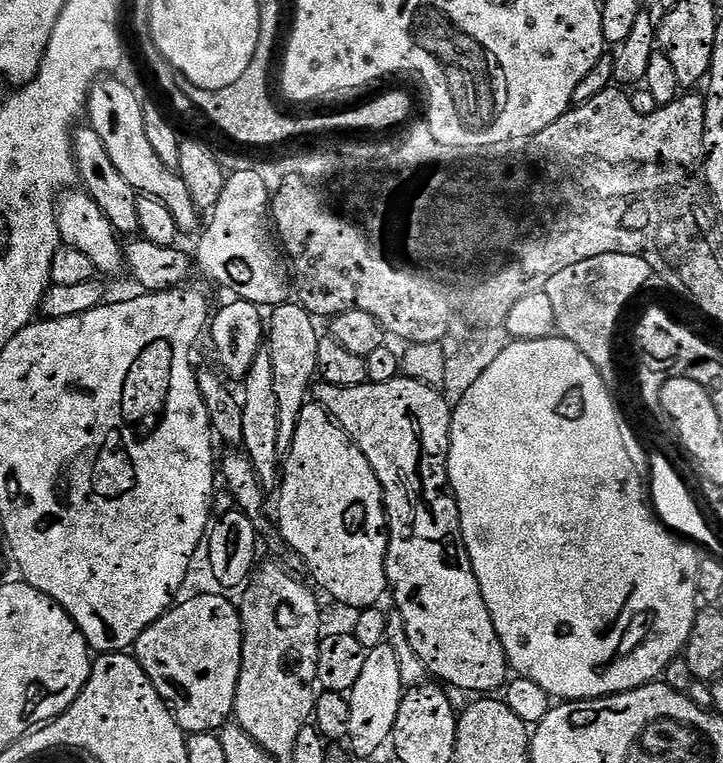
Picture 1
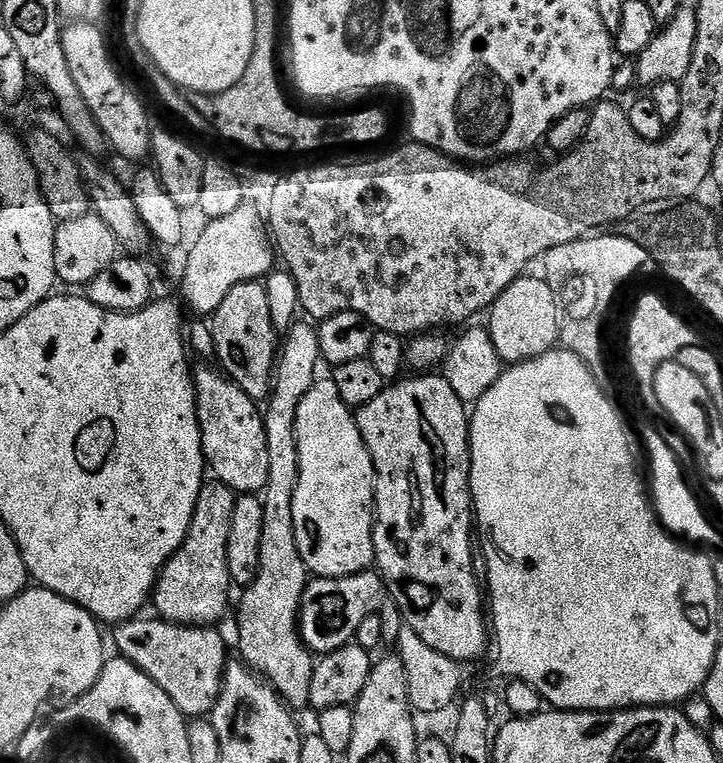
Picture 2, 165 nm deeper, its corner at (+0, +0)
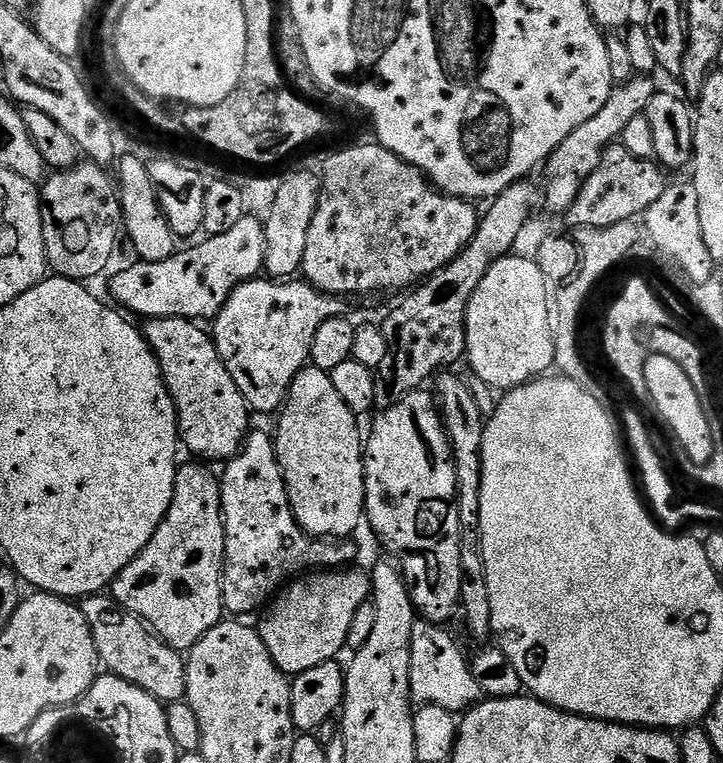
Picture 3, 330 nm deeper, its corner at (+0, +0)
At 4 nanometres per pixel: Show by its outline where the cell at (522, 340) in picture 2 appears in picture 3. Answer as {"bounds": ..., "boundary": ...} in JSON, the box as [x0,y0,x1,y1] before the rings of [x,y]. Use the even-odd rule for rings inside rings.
{"bounds":[465,254,555,390],"boundary":[[[509,254],[495,261],[489,272],[470,298],[465,314],[466,364],[472,367],[471,375],[495,390],[511,390],[530,384],[543,377],[555,362],[552,314],[548,309],[550,283],[543,276],[535,259]]]}

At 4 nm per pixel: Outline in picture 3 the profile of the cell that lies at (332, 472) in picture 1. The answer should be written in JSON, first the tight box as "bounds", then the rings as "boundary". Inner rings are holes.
{"bounds":[274,366,365,538],"boundary":[[[305,366],[292,379],[288,399],[279,413],[280,425],[274,431],[276,457],[286,482],[292,513],[301,528],[313,538],[348,538],[365,519],[364,511],[364,453],[362,432],[356,429],[358,417],[342,402],[329,373]]]}

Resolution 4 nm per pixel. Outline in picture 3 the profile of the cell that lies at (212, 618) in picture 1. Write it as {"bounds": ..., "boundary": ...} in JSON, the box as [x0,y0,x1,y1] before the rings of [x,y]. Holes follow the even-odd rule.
{"bounds":[79,594,188,705],"boundary":[[[104,594],[83,597],[79,607],[92,631],[99,663],[103,667],[105,664],[111,675],[146,690],[165,705],[185,699],[188,690],[185,657],[153,634],[143,620],[131,612],[118,610],[117,605]]]}

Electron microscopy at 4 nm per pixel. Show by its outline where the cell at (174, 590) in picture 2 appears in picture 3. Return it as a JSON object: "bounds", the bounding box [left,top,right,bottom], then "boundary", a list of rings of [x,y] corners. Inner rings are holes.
{"bounds":[110,462,225,654],"boundary":[[[192,462],[196,464],[181,463],[176,469],[176,481],[174,482],[174,498],[170,502],[170,510],[166,514],[166,518],[158,526],[158,530],[154,534],[154,538],[150,538],[150,542],[141,552],[134,558],[134,562],[130,562],[130,566],[126,566],[126,570],[122,570],[122,574],[118,574],[118,578],[110,586],[110,596],[113,601],[123,611],[131,612],[132,615],[143,620],[149,629],[155,635],[159,636],[165,644],[175,648],[177,652],[184,654],[195,646],[198,641],[214,627],[225,619],[224,611],[224,595],[222,594],[222,582],[224,581],[224,515],[222,514],[222,498],[220,497],[220,482],[217,473],[212,473],[211,467],[205,466],[200,462]]]}

